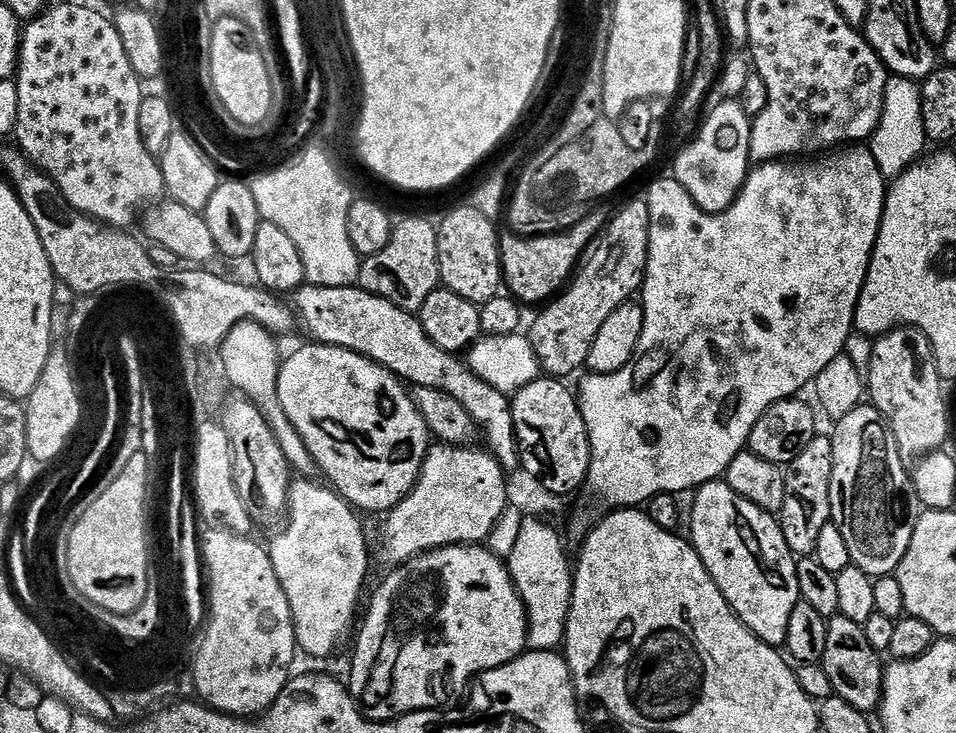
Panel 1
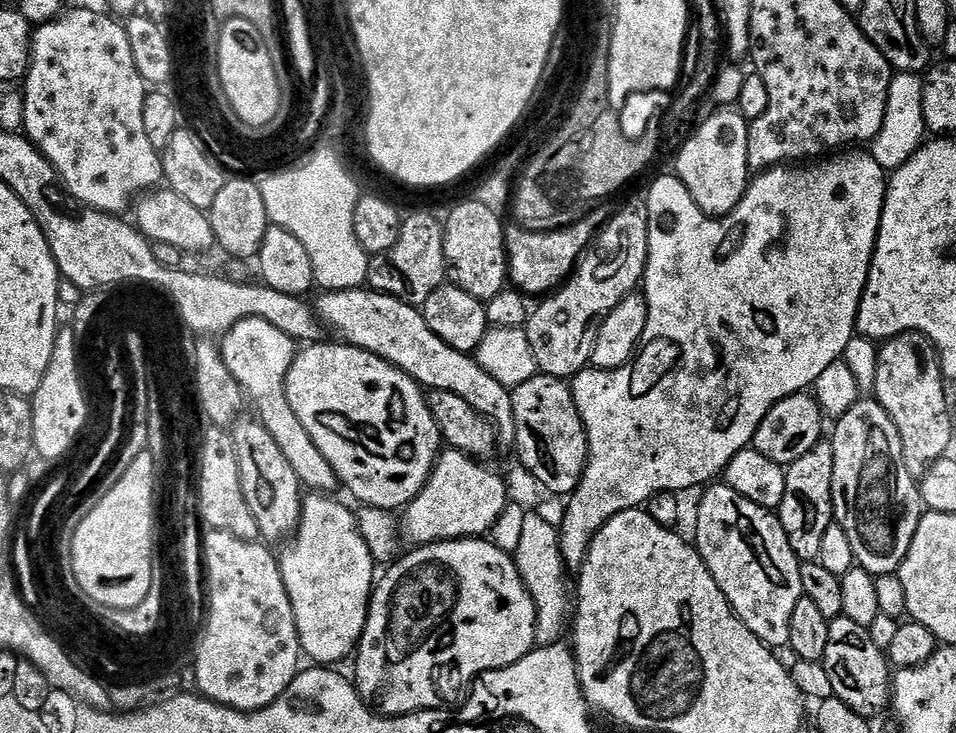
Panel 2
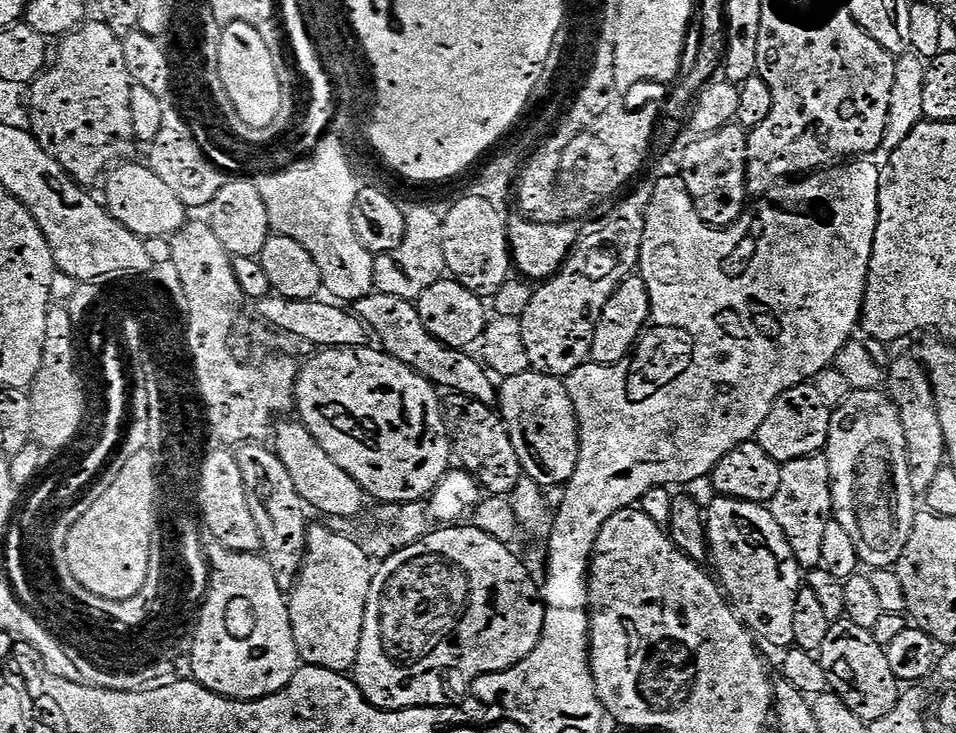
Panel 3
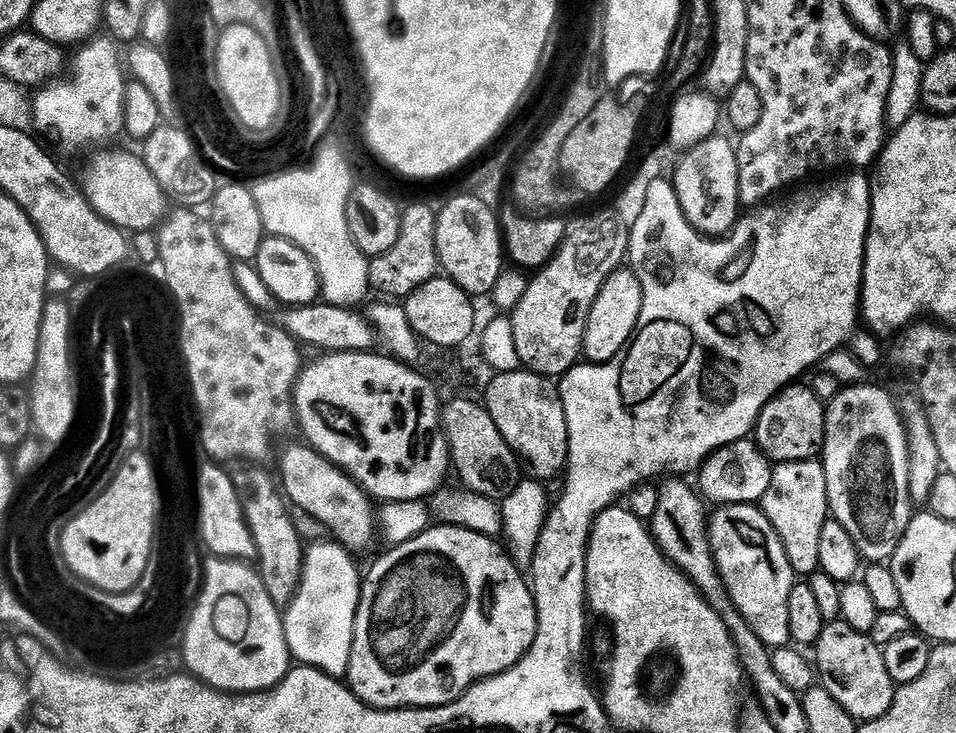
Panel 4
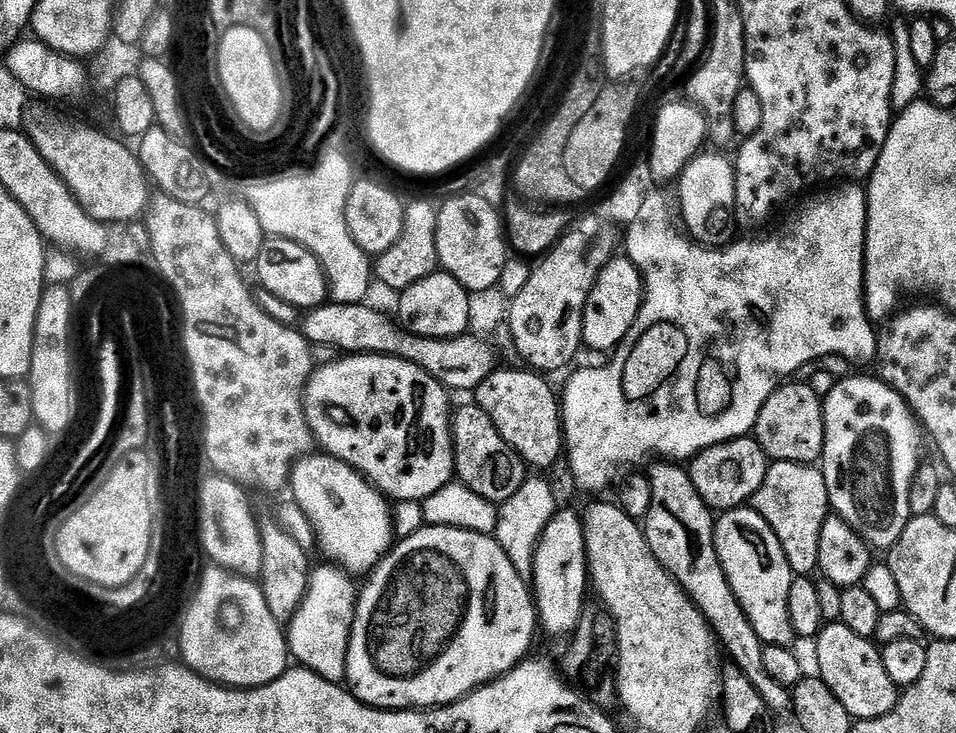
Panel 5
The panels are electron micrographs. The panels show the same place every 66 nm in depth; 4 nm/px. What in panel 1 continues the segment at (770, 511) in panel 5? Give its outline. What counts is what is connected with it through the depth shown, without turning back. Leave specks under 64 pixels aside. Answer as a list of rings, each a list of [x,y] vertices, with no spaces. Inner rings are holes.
[[[817,434],[810,446],[806,446],[806,450],[802,450],[802,454],[798,454],[798,458],[790,465],[790,471],[786,476],[786,502],[778,514],[778,519],[786,542],[797,557],[808,558],[815,553],[819,535],[833,519],[834,509],[830,498],[833,470],[834,450],[832,437],[828,434]]]

